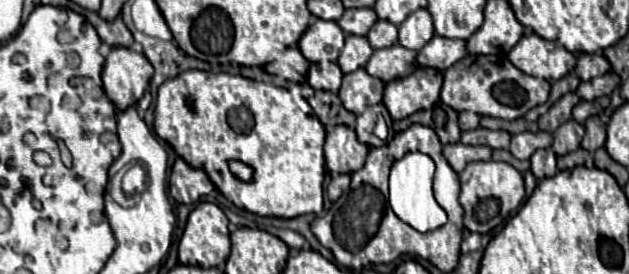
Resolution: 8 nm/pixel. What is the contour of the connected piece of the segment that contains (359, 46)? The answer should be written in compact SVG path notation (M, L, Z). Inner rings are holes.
M347 35L345 37L345 47L343 51L339 53L339 67L343 73L351 73L359 67L365 67L367 59L371 57L373 49L367 41L367 37L361 37L361 35Z

